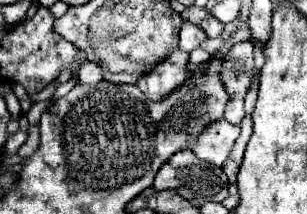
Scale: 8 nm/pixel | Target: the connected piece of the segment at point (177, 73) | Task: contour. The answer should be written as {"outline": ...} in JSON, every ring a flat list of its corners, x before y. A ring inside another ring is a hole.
{"outline":[[174,49,160,65,138,81,138,87,150,101,160,101,160,97,168,95,176,85,180,85,180,81,184,81,188,59,190,55,186,51]]}

